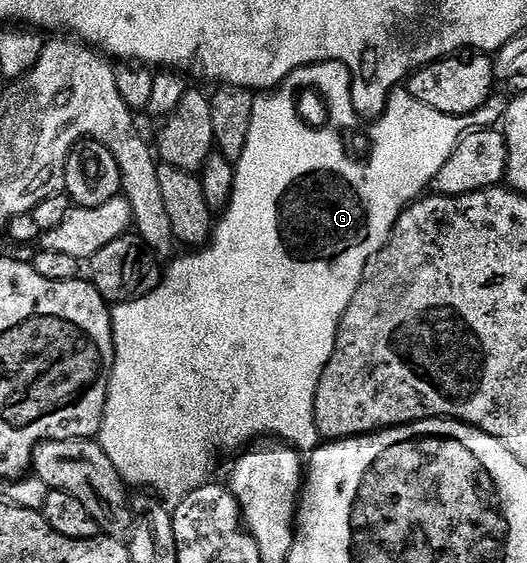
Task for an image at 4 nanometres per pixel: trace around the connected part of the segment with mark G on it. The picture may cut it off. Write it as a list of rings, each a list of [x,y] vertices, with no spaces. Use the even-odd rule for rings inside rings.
[[[315,63],[303,67],[290,73],[290,77],[286,77],[271,93],[261,94],[257,98],[254,117],[250,117],[250,137],[246,137],[246,149],[242,157],[234,163],[236,180],[232,200],[219,216],[210,242],[191,253],[184,253],[188,255],[177,254],[171,260],[173,263],[165,269],[160,284],[153,291],[145,290],[136,298],[129,299],[127,303],[118,303],[111,308],[116,356],[98,442],[105,450],[106,457],[114,461],[114,469],[118,469],[125,484],[133,488],[140,487],[136,489],[147,489],[165,504],[175,505],[181,503],[190,493],[194,493],[194,489],[209,482],[211,475],[208,474],[216,463],[216,454],[219,451],[236,453],[247,448],[253,441],[260,441],[265,437],[275,437],[301,453],[311,453],[321,446],[318,425],[314,421],[314,397],[318,381],[330,357],[336,351],[336,334],[340,322],[358,285],[364,279],[366,265],[387,245],[400,214],[431,188],[438,169],[442,169],[442,165],[450,161],[461,139],[469,131],[492,129],[503,120],[509,100],[501,95],[493,94],[492,98],[486,101],[486,105],[478,108],[473,115],[451,115],[438,113],[438,109],[430,109],[430,105],[415,99],[406,89],[391,91],[386,109],[380,114],[379,119],[369,126],[372,128],[368,131],[368,139],[372,144],[368,147],[368,159],[362,160],[361,163],[352,156],[352,151],[348,148],[347,135],[355,129],[356,123],[358,124],[358,116],[352,104],[352,75],[346,69],[346,65]],[[320,95],[324,98],[324,111],[328,116],[325,117],[321,127],[315,127],[312,124],[312,111],[319,109]]]

